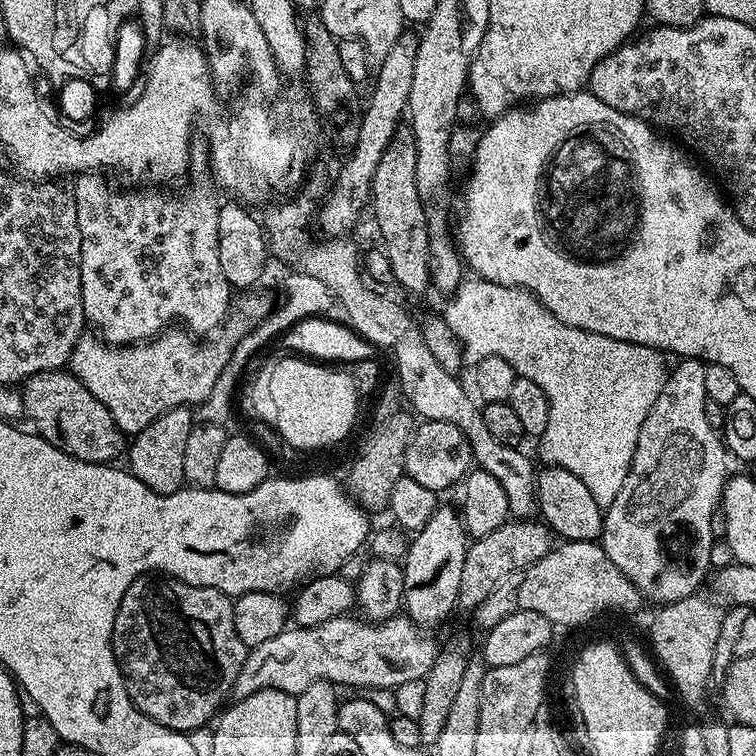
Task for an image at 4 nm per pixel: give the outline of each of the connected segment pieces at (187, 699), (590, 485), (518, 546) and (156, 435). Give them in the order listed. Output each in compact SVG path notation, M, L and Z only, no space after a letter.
M141 578L126 590L114 622L112 649L128 696L142 714L170 730L187 734L205 727L221 711L224 695L231 693L250 651L234 630L233 603L233 597L217 588L199 588L168 578Z
M479 278L471 279L461 279L455 292L451 293L449 300L452 301L442 311L442 317L463 348L463 359L475 362L487 356L506 358L517 376L538 382L550 406L546 430L538 438L540 452L548 459L545 461L582 478L594 502L601 506L612 504L614 498L618 498L618 490L622 490L622 482L630 470L634 446L638 442L638 430L664 385L665 357L654 348L618 342L614 338L564 324L546 311L539 300L524 288L511 288Z
M509 518L482 538L472 540L462 562L459 607L474 610L490 590L510 574L538 562L554 547L554 536L547 524L536 518Z
M191 407L171 408L169 412L154 418L150 426L146 426L131 437L126 448L127 471L152 492L163 496L174 494L179 488L185 487L182 454L186 454L186 438L190 438L193 427L194 412Z

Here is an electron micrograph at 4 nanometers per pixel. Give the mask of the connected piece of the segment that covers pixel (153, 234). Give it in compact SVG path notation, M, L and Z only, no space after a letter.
M196 142L191 145L190 148L190 177L192 176L192 192L188 192L184 197L180 196L163 196L160 190L148 190L152 192L136 192L140 190L130 190L134 192L115 192L106 181L103 180L103 175L100 174L80 174L75 177L76 184L74 183L74 191L76 193L76 209L78 210L78 230L80 231L80 237L82 238L82 262L80 263L80 273L82 274L82 306L84 307L84 318L89 325L92 324L95 335L99 339L103 340L105 344L109 346L131 346L141 343L145 340L151 340L153 336L159 336L161 332L165 331L169 327L168 324L171 320L184 320L183 327L187 329L189 333L195 334L197 337L204 336L207 332L212 332L220 323L224 320L224 315L228 312L228 307L232 304L232 295L234 295L234 289L232 285L226 282L226 274L222 274L222 262L218 262L218 214L220 213L221 201L216 200L216 196L212 193L213 185L210 183L210 152L203 143Z

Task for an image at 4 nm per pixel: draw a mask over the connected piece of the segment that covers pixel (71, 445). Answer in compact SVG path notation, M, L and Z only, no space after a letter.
M71 371L39 372L23 381L22 412L40 423L38 434L58 450L91 464L107 464L125 451L126 436L110 418L110 410L86 390L86 386Z

